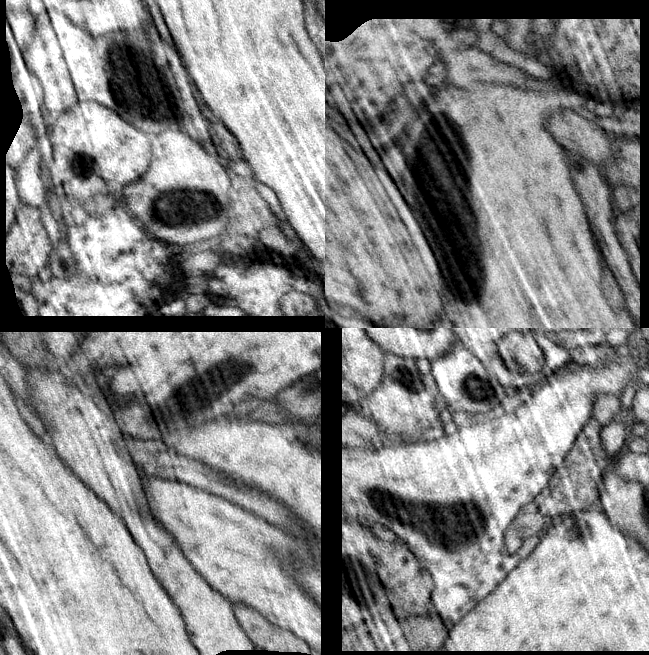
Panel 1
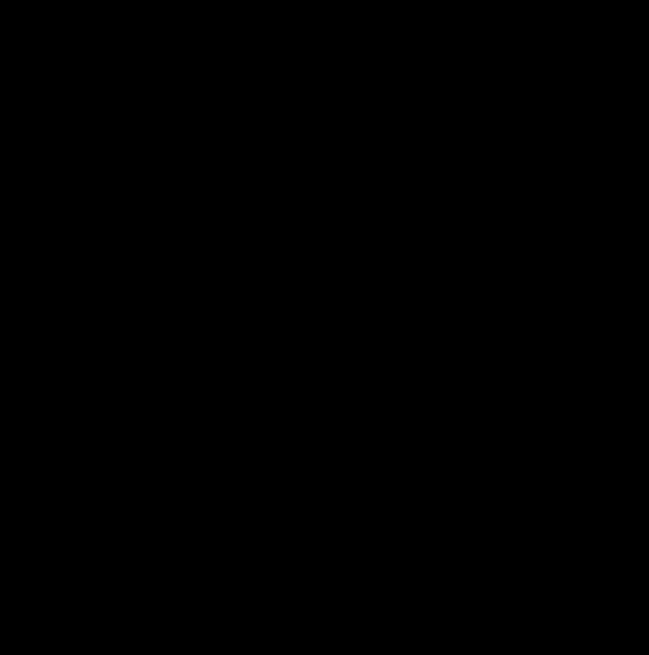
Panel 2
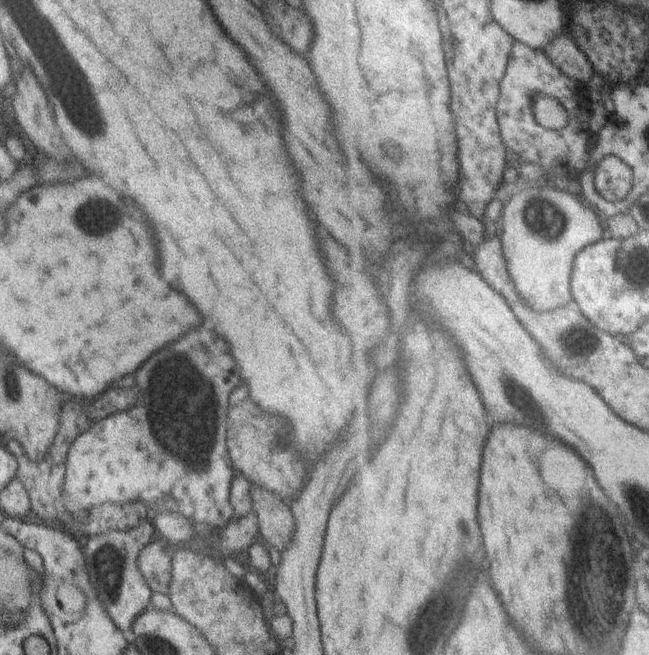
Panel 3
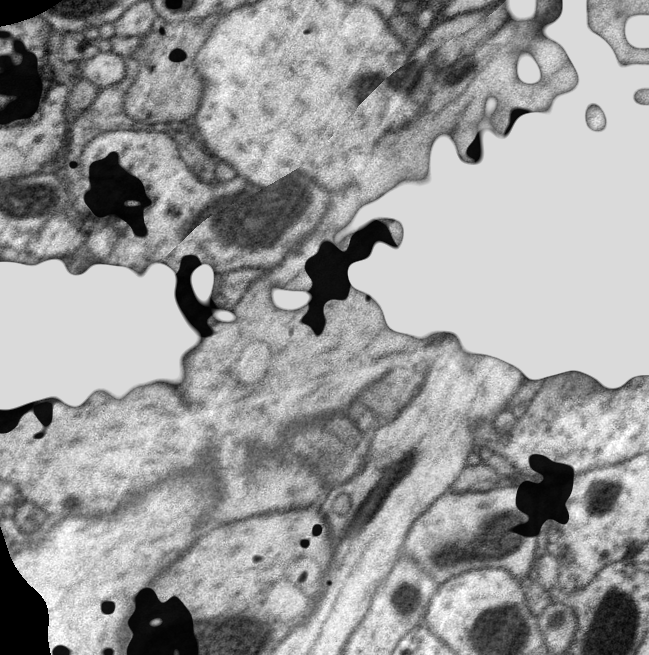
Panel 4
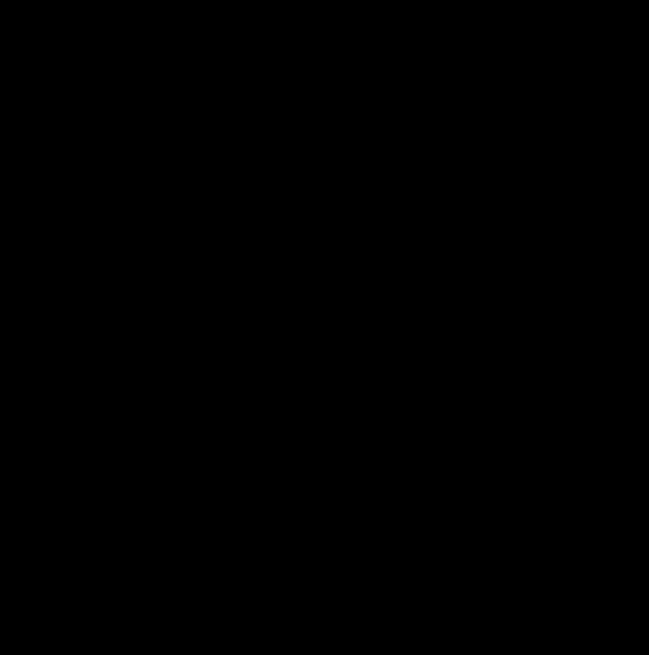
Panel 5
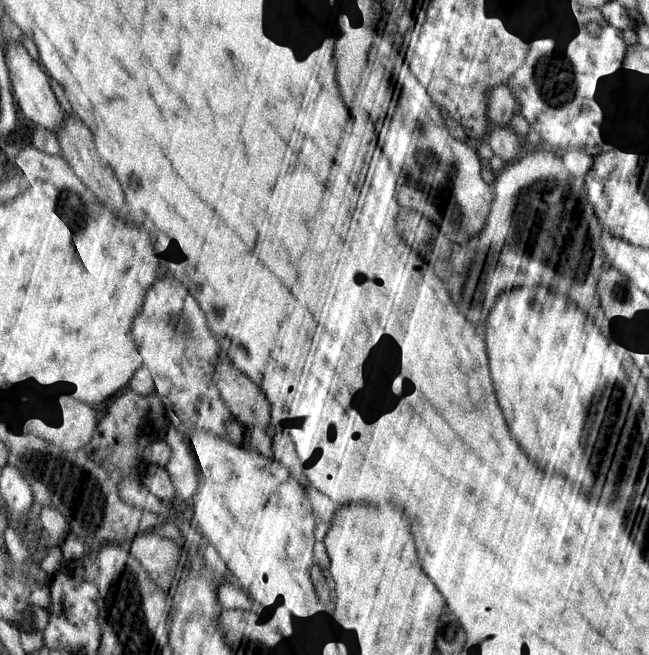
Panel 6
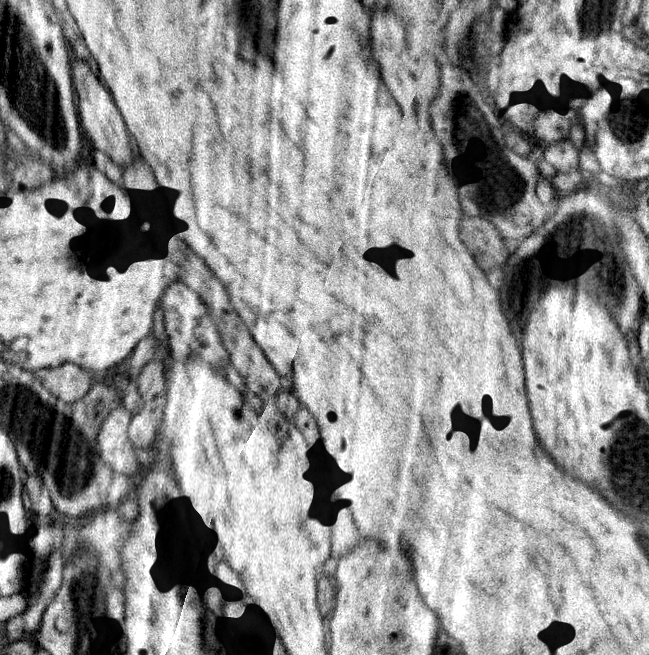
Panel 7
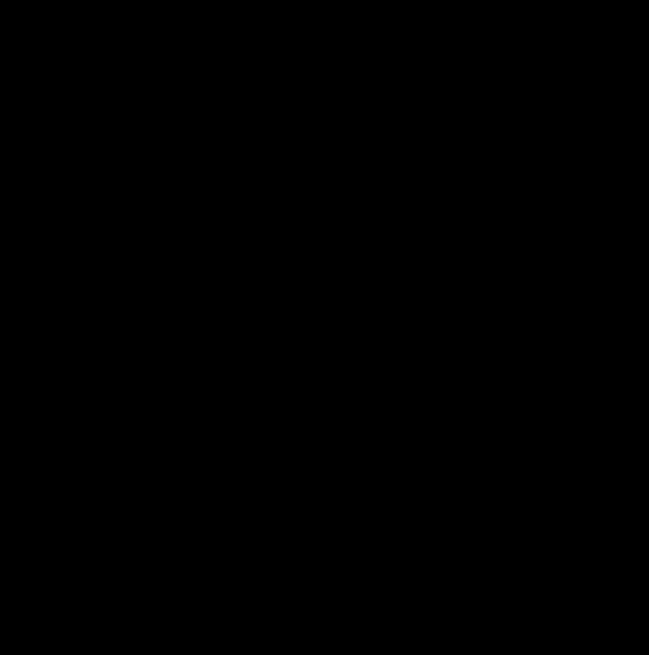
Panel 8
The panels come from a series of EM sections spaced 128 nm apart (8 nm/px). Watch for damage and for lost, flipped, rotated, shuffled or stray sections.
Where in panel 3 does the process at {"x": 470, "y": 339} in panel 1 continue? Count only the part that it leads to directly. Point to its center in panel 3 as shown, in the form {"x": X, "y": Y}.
{"x": 88, "y": 649}

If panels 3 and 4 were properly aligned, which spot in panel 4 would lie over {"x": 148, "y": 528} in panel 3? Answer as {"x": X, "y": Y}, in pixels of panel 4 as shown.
{"x": 93, "y": 229}

